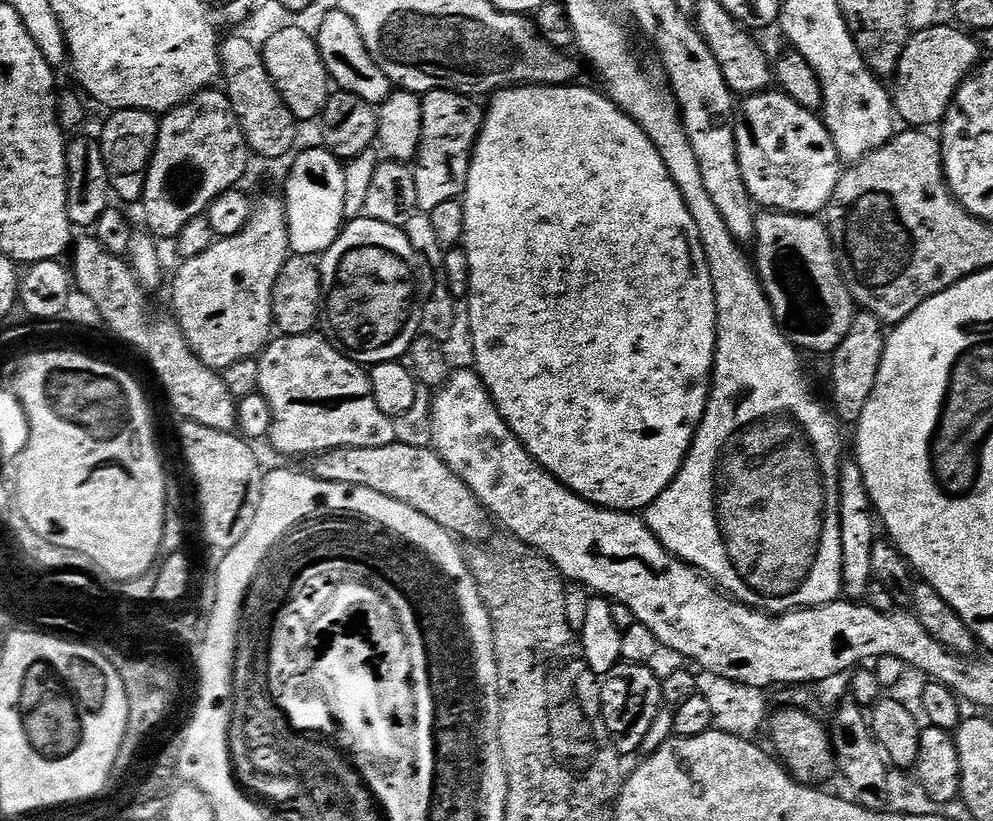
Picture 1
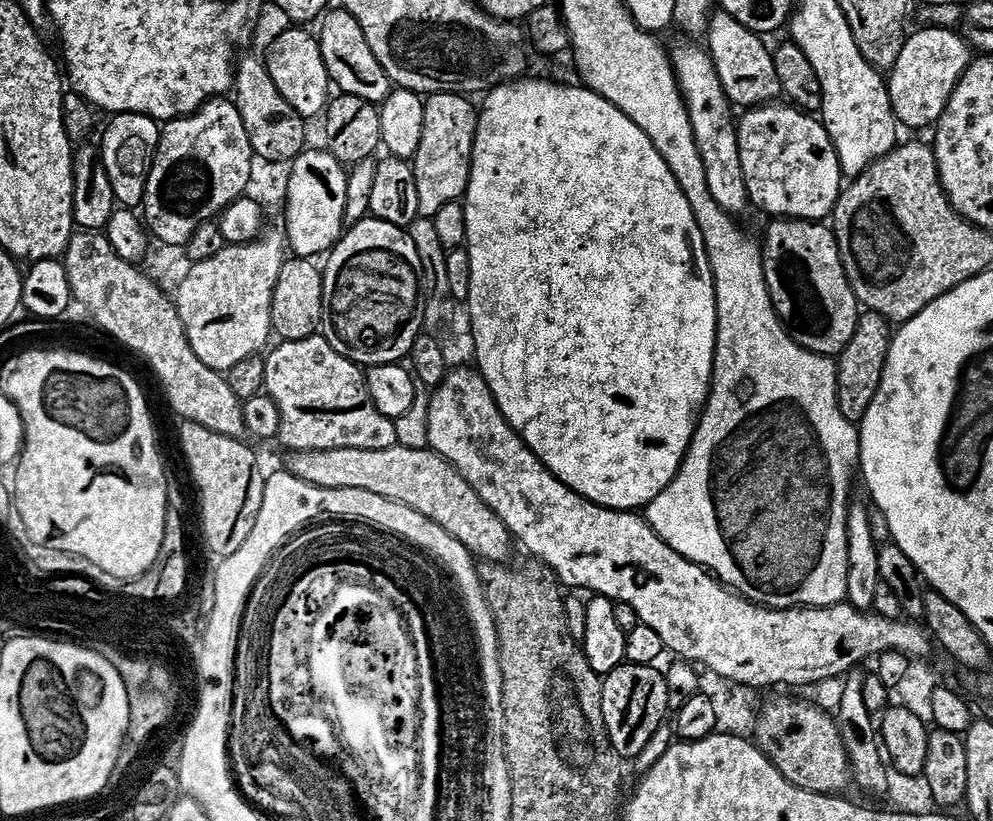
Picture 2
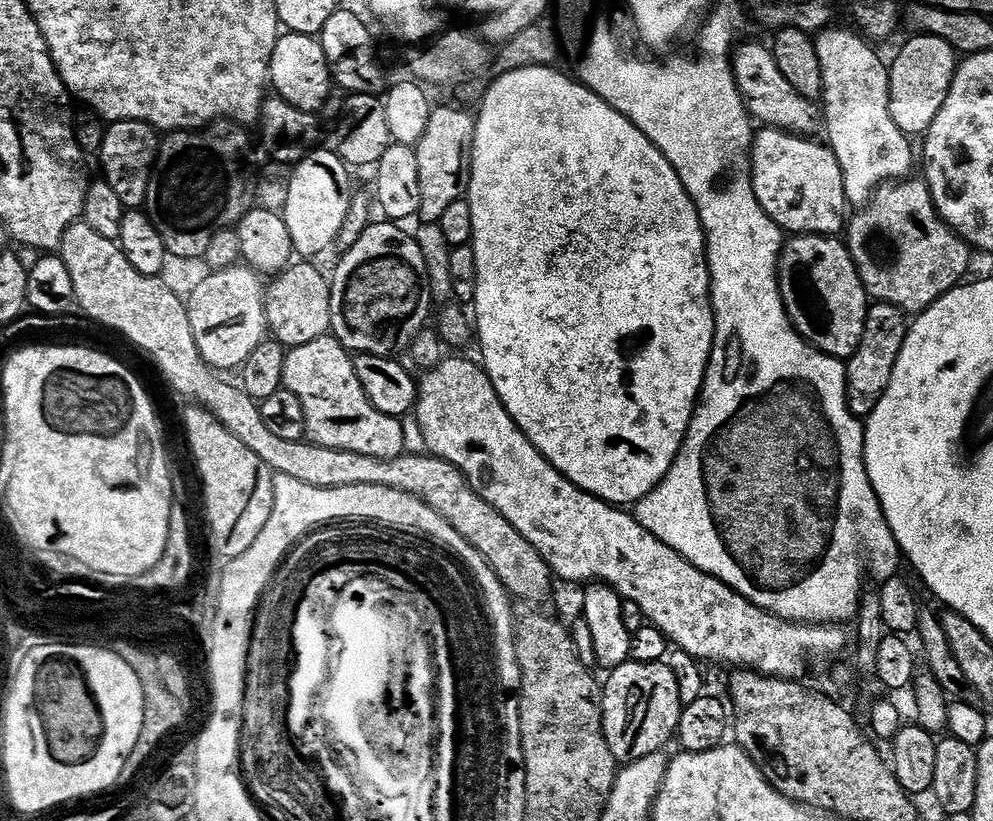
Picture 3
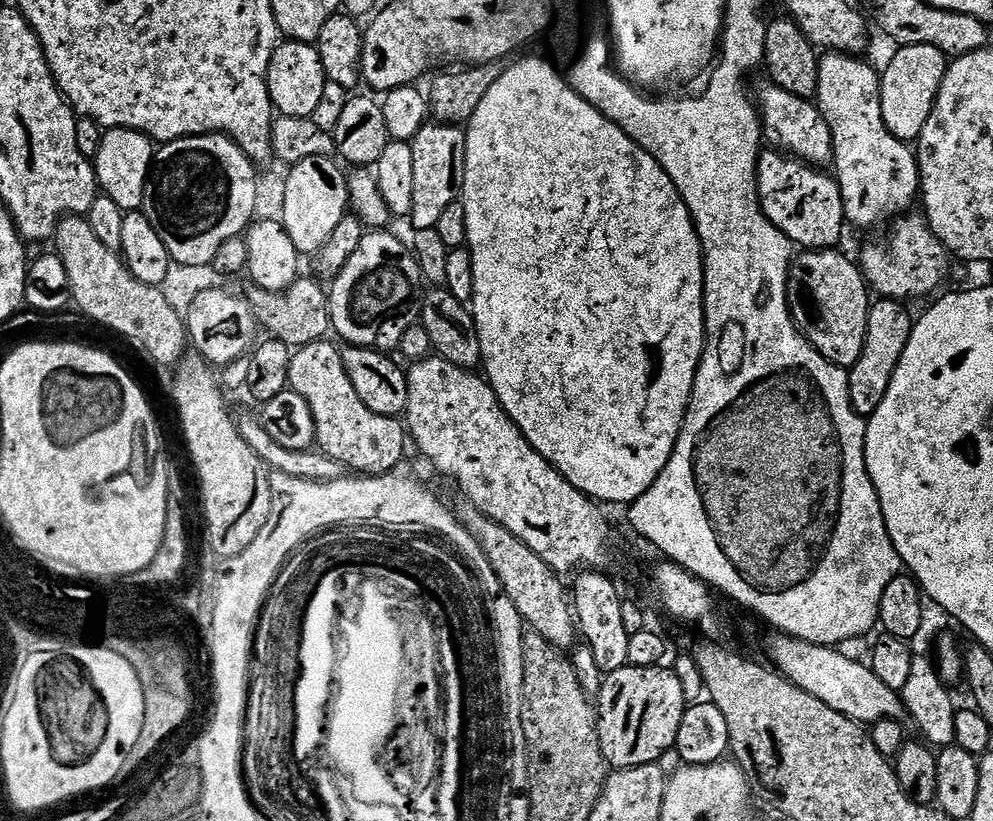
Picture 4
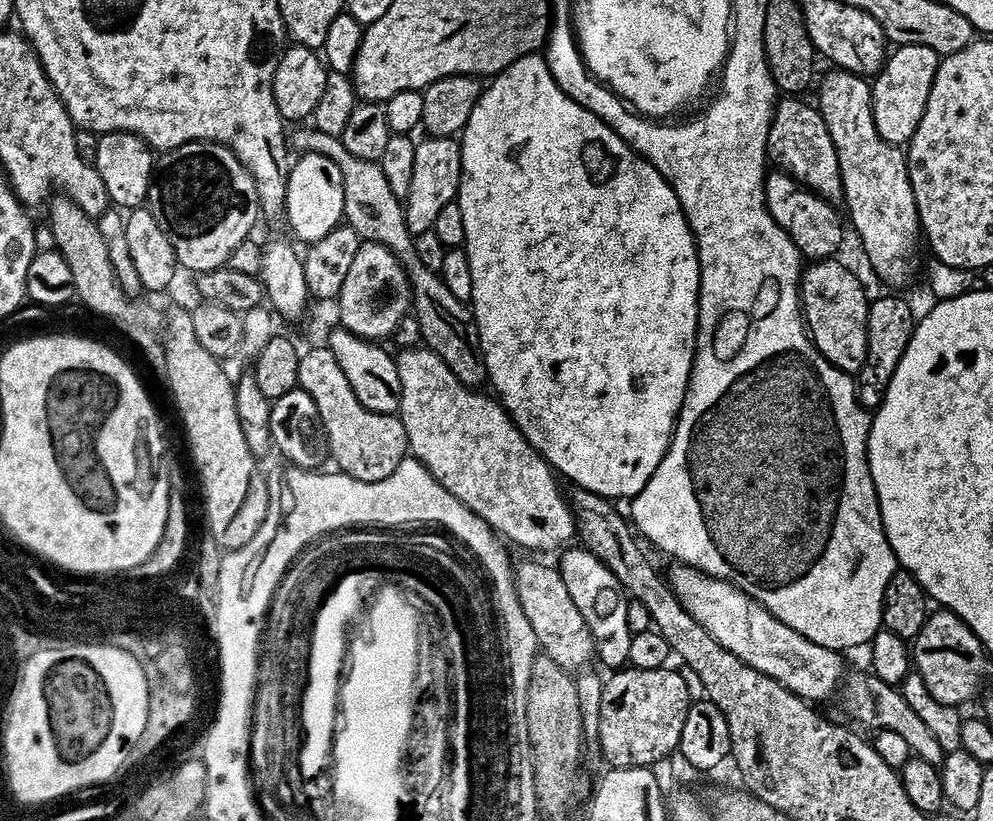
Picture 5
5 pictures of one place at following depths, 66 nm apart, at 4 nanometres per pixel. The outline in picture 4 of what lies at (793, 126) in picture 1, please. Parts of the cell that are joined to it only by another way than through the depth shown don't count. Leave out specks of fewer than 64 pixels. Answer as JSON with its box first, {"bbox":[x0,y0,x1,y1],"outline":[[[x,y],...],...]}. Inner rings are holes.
{"bbox":[756,150,846,250],"outline":[[[764,150],[760,153],[760,161],[756,163],[756,192],[760,196],[760,210],[766,214],[768,221],[786,238],[792,241],[793,245],[804,250],[832,250],[837,247],[840,235],[846,229],[844,219],[844,203],[840,193],[840,185],[836,183],[827,171],[819,167],[805,164],[796,157],[787,155],[779,150]]]}

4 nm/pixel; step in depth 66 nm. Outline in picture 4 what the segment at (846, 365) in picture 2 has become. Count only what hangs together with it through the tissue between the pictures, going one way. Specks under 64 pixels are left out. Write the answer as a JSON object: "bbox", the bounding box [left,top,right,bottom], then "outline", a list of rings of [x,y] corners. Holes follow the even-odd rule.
{"bbox":[847,299,913,417],"outline":[[[877,299],[868,310],[868,325],[866,326],[866,342],[862,346],[862,354],[854,366],[847,369],[848,373],[848,397],[852,403],[852,409],[859,416],[870,417],[878,406],[882,406],[882,398],[886,398],[886,390],[890,386],[890,378],[902,358],[902,350],[906,350],[906,342],[912,333],[913,317],[908,317],[908,312],[899,300]]]}

